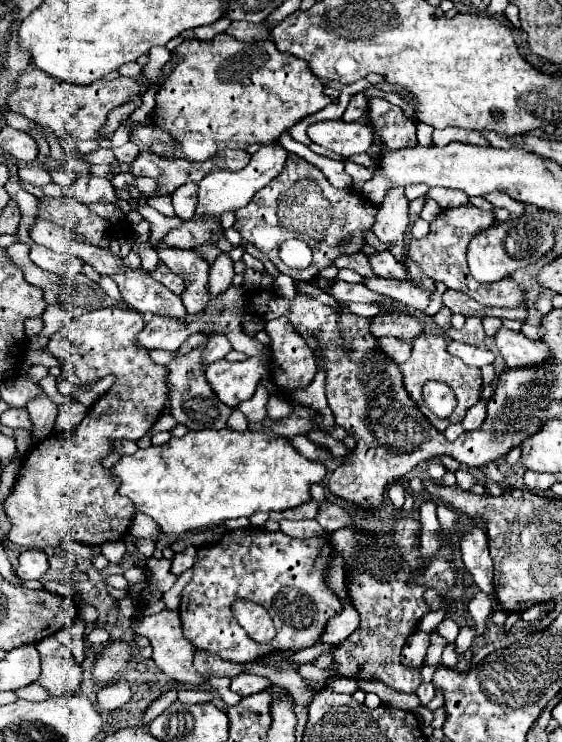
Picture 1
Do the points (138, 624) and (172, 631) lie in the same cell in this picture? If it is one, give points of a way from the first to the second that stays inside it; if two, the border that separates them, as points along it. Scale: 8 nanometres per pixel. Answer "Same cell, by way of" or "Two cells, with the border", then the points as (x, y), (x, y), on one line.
Same cell, by way of (155, 630)

